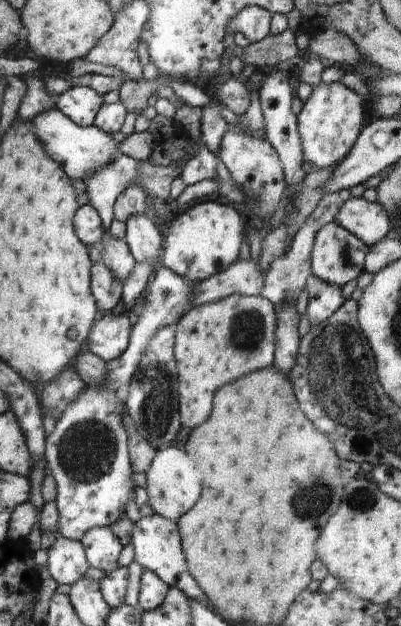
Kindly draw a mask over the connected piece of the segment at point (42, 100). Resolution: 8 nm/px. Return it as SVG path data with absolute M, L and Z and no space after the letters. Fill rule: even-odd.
M26 77L21 79L26 84L26 95L20 103L18 121L33 121L38 113L56 109L56 95L46 91L44 82L38 77Z

